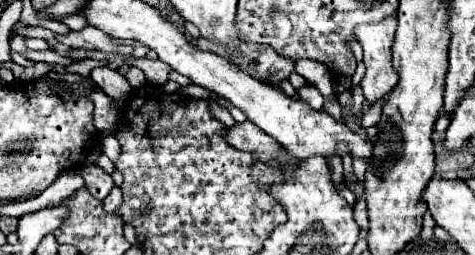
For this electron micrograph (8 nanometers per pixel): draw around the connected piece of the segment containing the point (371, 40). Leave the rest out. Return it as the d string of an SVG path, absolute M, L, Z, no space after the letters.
M388 16L380 24L362 24L356 28L358 42L364 48L366 74L362 92L372 106L382 100L398 84L398 74L392 66L392 44L396 36L396 16Z

